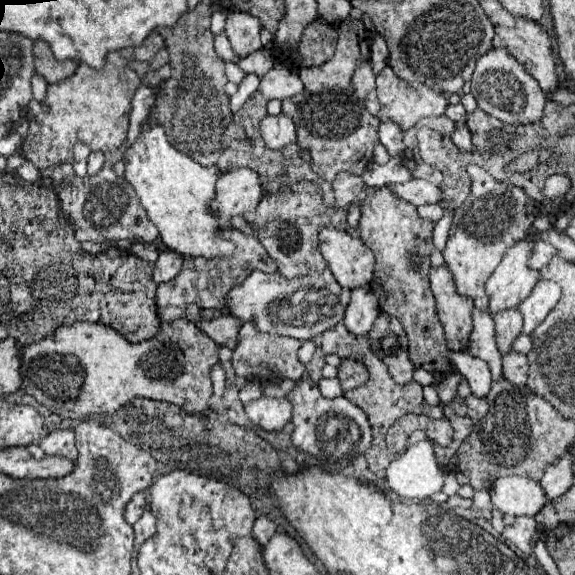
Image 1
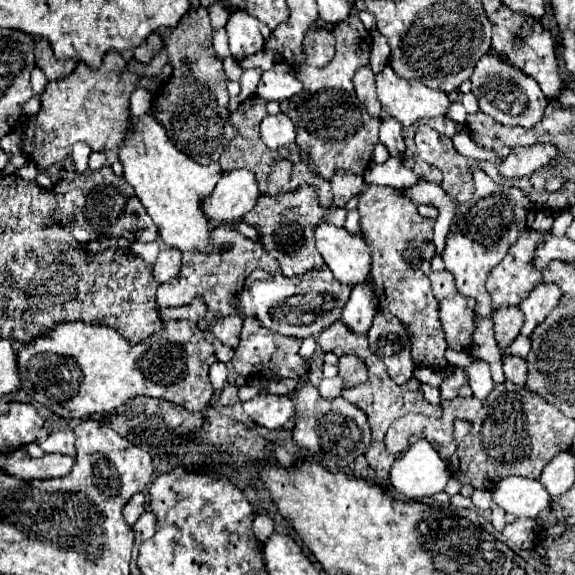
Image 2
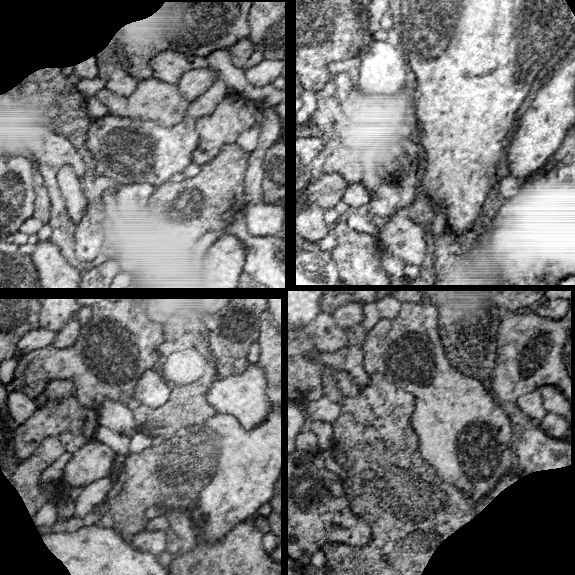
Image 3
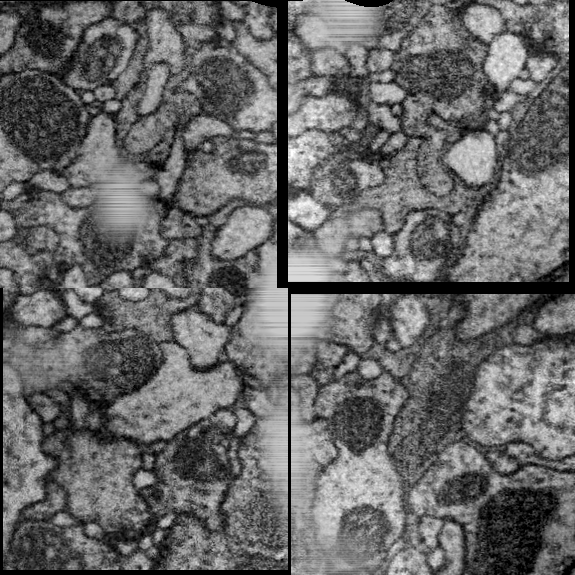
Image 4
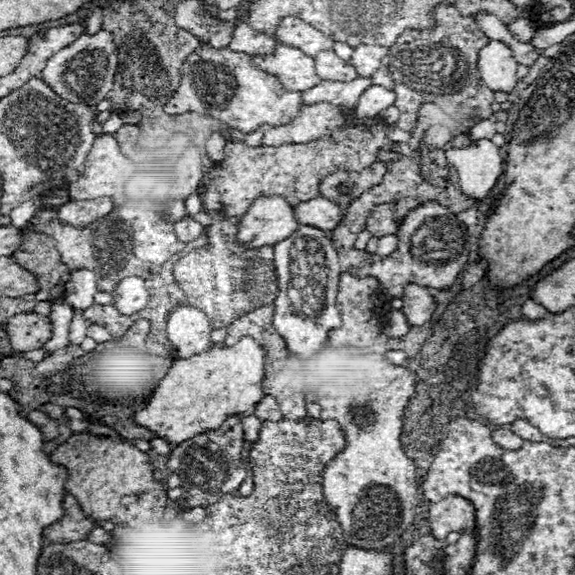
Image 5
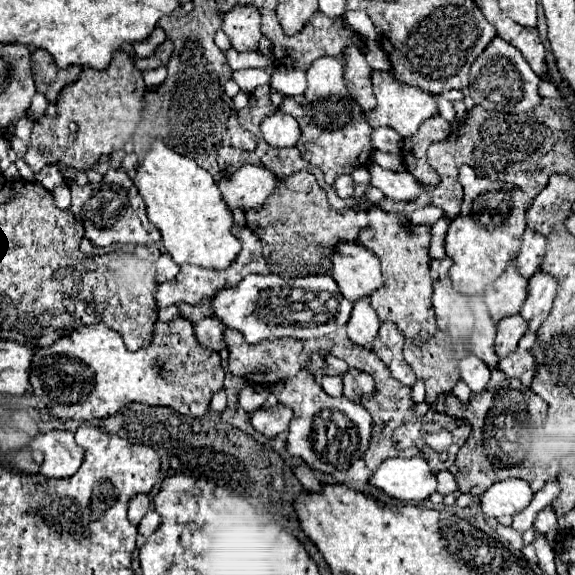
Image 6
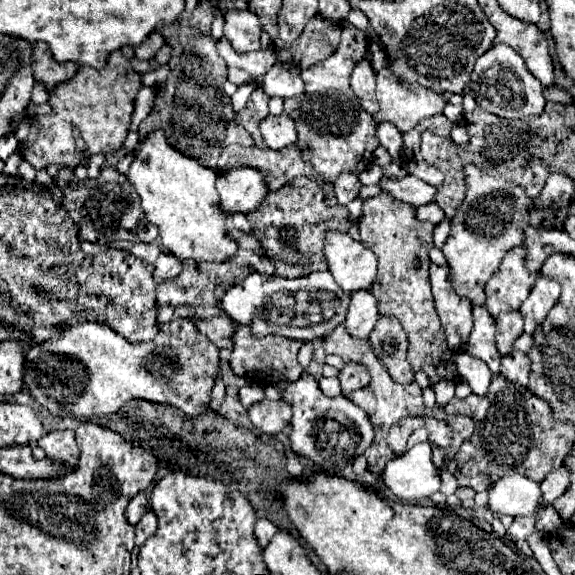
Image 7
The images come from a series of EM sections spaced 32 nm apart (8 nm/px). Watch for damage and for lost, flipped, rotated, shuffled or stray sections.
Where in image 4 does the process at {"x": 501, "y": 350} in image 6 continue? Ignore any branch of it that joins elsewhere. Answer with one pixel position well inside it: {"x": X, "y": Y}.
{"x": 327, "y": 61}

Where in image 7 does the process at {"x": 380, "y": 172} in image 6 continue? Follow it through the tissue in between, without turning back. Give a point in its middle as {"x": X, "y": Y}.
{"x": 412, "y": 191}

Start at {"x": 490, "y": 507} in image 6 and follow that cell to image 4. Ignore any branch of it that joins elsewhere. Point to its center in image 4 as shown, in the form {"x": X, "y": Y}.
{"x": 506, "y": 55}

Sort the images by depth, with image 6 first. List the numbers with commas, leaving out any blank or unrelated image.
6, 5, 7, 1, 2, 4, 3

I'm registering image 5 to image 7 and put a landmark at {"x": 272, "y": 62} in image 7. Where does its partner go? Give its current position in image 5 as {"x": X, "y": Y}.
{"x": 62, "y": 302}

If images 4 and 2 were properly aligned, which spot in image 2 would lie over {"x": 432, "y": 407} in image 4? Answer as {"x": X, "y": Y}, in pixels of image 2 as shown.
{"x": 183, "y": 436}

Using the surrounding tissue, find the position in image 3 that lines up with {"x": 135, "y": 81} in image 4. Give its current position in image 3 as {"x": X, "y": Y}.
{"x": 50, "y": 200}

